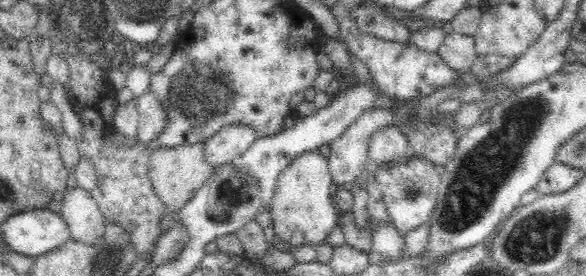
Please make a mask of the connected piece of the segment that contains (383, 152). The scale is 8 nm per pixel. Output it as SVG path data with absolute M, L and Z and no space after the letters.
M398 126L380 127L370 137L367 156L373 165L388 163L396 157L404 157L409 148L408 138Z

